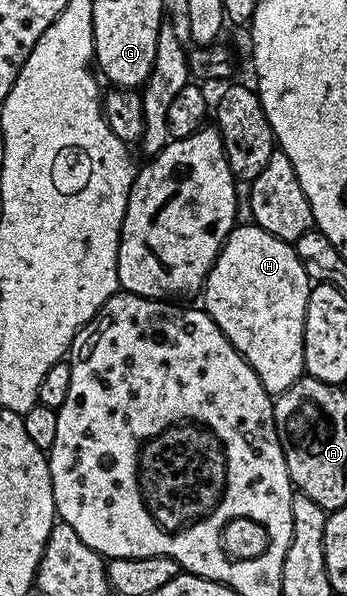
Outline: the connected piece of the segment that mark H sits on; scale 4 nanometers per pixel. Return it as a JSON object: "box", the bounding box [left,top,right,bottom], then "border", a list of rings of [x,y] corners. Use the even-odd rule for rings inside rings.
{"box":[202,225,312,397],"border":[[[254,225],[232,227],[203,284],[202,310],[249,361],[272,397],[304,378],[303,330],[312,286],[294,246]]]}

